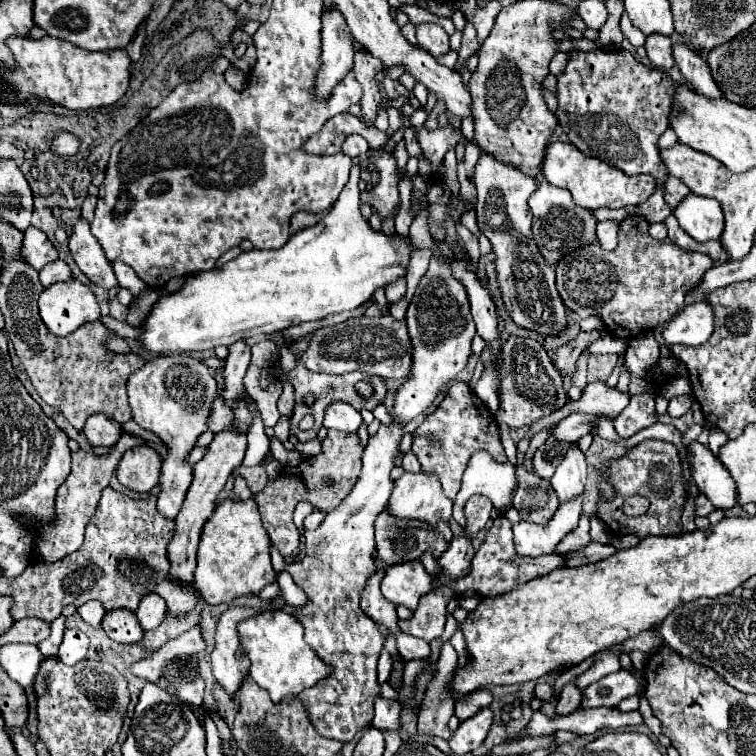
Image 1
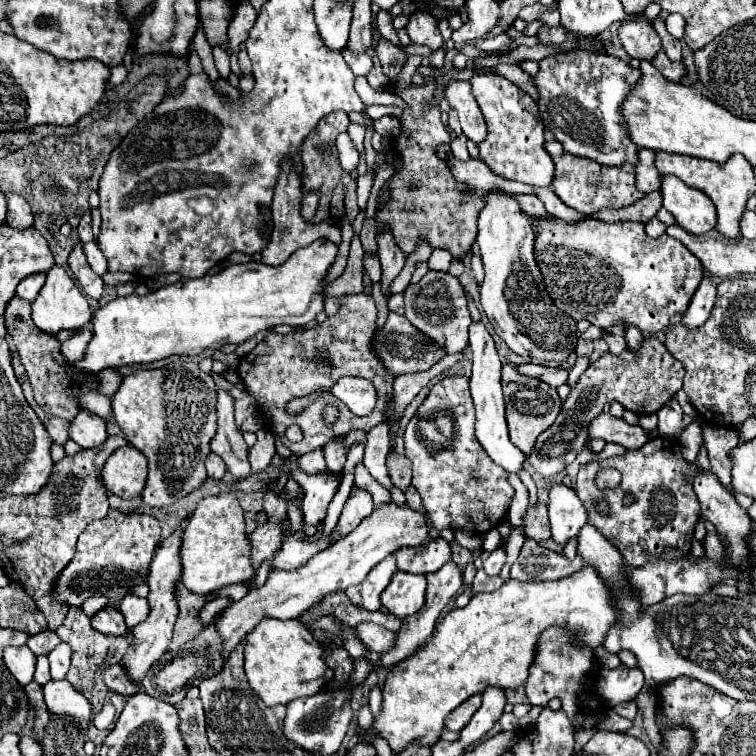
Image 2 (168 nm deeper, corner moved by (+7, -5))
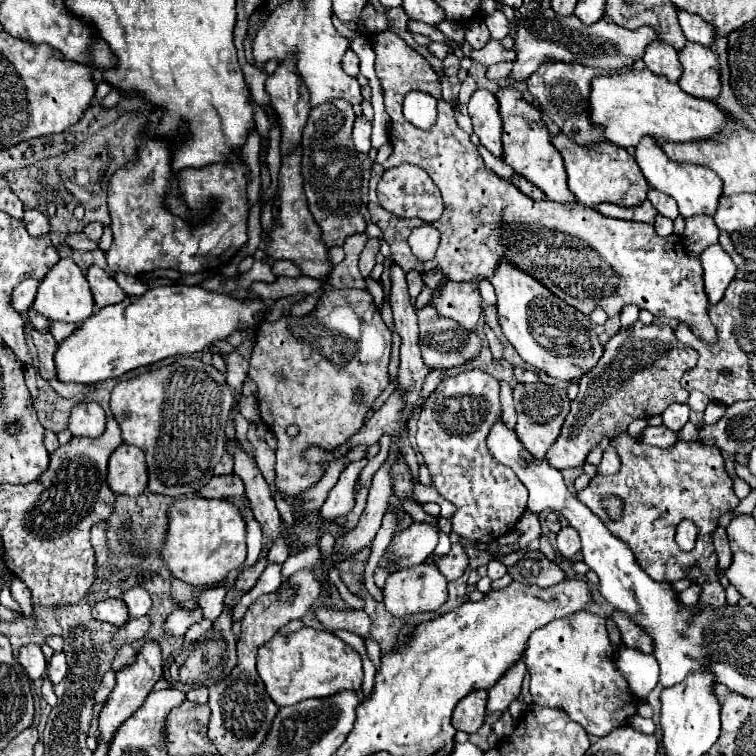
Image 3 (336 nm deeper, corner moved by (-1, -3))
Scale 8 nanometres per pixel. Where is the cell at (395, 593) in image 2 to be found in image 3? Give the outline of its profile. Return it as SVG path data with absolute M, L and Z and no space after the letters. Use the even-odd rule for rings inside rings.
M426 560L426 562L418 564L418 566L402 568L402 570L394 572L394 574L390 574L386 578L386 584L382 588L384 606L396 618L406 618L406 616L418 614L418 612L434 612L448 598L448 588L446 586L448 586L448 582L440 574L440 570L436 568L436 564L432 560Z

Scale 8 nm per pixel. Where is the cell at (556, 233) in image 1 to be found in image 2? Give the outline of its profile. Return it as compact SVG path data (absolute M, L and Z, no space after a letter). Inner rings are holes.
M518 194L516 200L520 202L522 212L528 214L532 222L538 222L538 220L542 220L542 218L552 218L552 216L546 212L546 208L544 208L544 204L542 204L542 200L540 200L538 196L532 196L532 194Z

